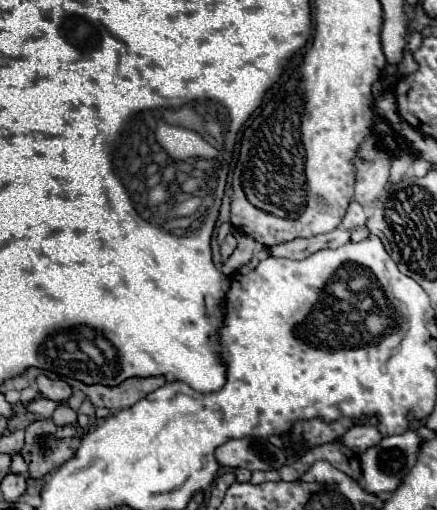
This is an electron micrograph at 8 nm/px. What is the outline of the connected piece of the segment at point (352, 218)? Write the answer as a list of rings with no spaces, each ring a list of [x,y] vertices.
[[[351,201],[349,209],[347,209],[347,215],[343,219],[343,229],[361,229],[365,225],[367,217],[363,213],[363,207],[357,203],[357,201]]]

